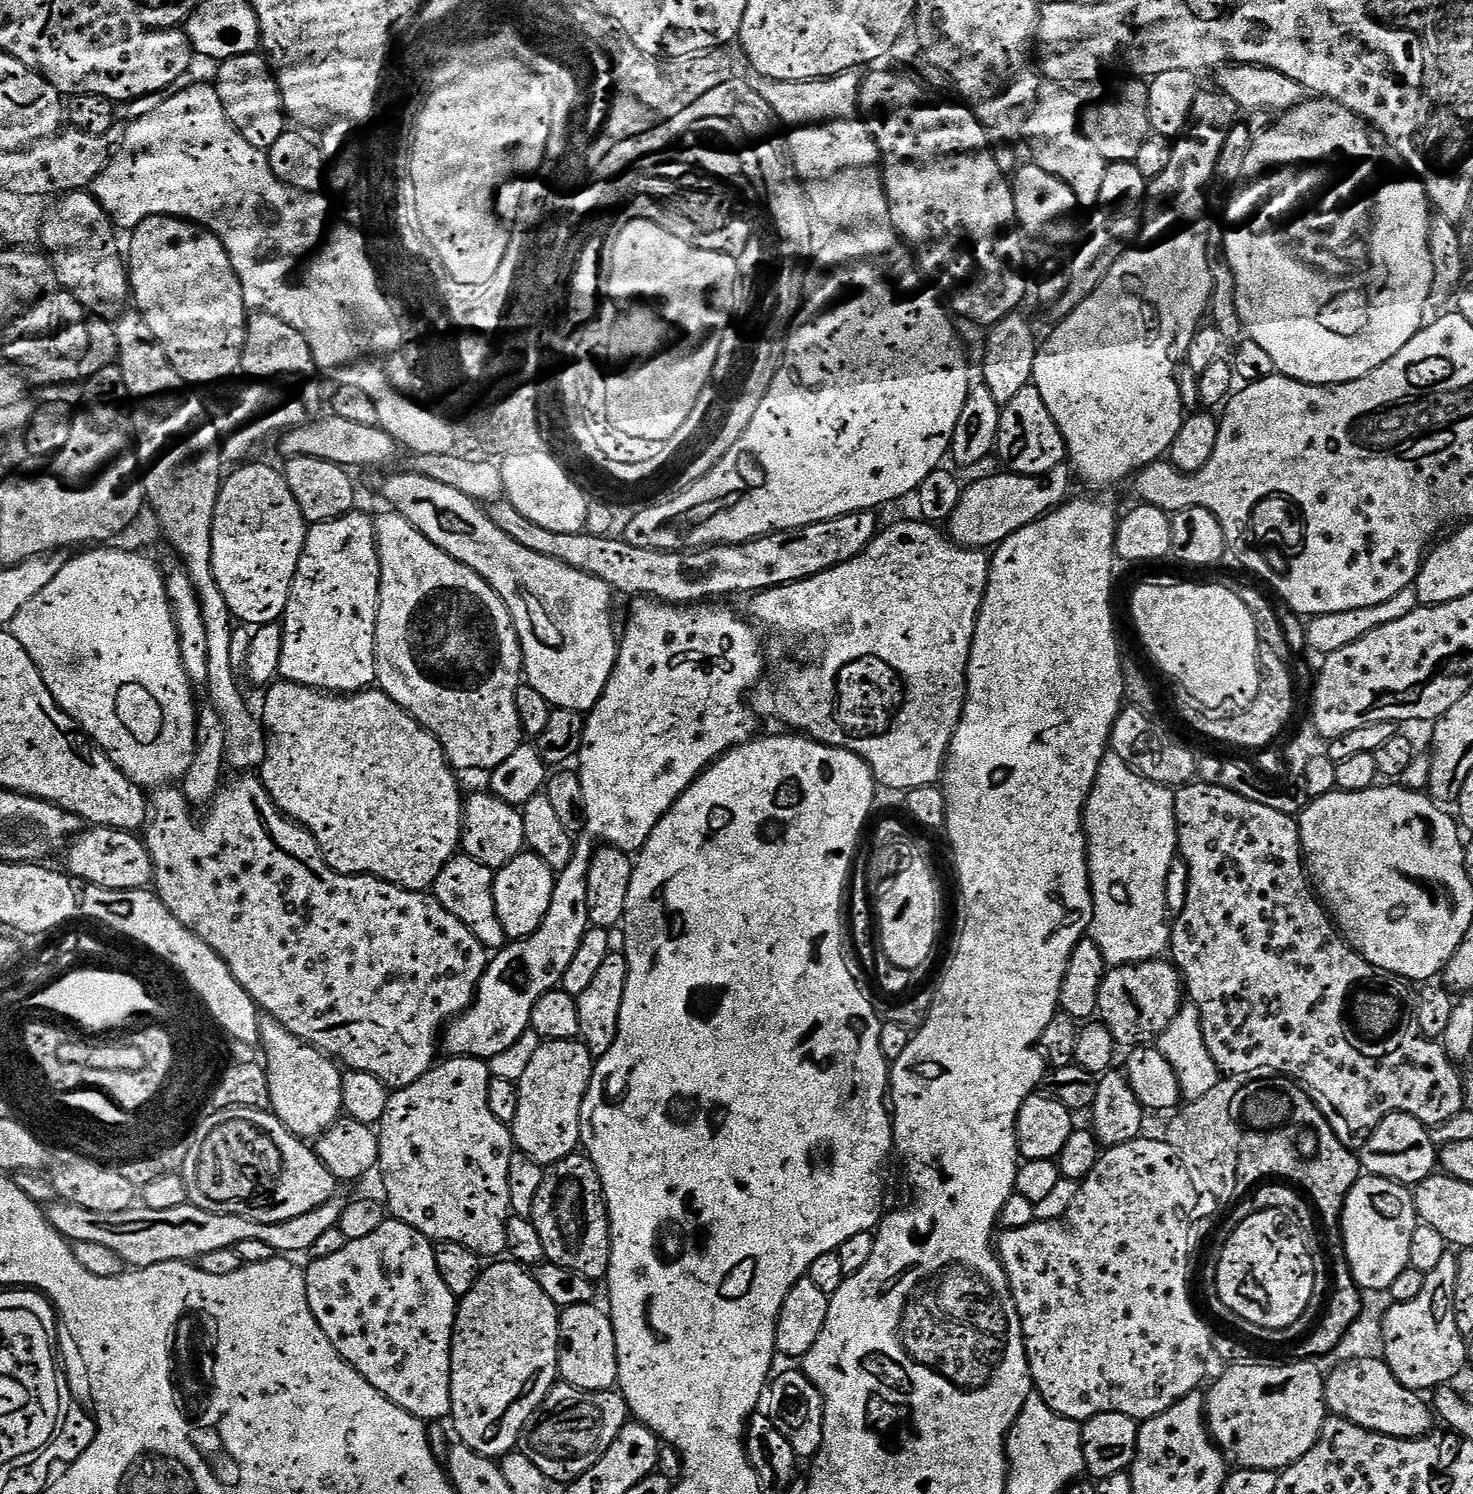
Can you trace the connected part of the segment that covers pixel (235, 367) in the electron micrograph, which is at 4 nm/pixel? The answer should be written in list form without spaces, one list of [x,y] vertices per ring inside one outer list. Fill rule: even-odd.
[[[176,216],[146,218],[138,227],[131,229],[130,236],[132,236],[132,241],[126,244],[126,267],[130,281],[131,299],[134,301],[134,304],[136,300],[135,307],[146,318],[146,323],[150,325],[150,330],[154,330],[154,334],[158,337],[158,342],[162,342],[162,350],[166,350],[170,362],[176,367],[178,374],[184,379],[184,383],[189,386],[216,384],[219,380],[226,379],[227,376],[237,375],[240,372],[240,363],[242,362],[242,354],[244,353],[250,312],[244,302],[242,282],[234,270],[232,259],[223,242],[209,228],[202,228],[198,224],[193,224],[191,220],[180,220]]]

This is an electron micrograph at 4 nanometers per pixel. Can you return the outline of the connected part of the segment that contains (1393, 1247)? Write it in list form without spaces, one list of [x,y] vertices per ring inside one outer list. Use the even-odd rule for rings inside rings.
[[[1361,1175],[1344,1203],[1340,1227],[1352,1276],[1365,1293],[1387,1293],[1389,1286],[1410,1267],[1410,1241],[1416,1229],[1416,1197],[1411,1187],[1381,1176]]]

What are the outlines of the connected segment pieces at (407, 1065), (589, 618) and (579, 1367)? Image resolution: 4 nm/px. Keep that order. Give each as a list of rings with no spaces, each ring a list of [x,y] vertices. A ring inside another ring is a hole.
[[[244,774],[236,778],[229,788],[228,785],[221,787],[214,803],[203,813],[205,816],[201,824],[196,824],[192,815],[194,809],[179,787],[165,786],[151,797],[150,819],[142,839],[152,859],[154,891],[166,910],[170,910],[170,914],[174,914],[182,926],[189,928],[224,959],[234,978],[238,978],[242,990],[250,994],[261,1013],[276,1020],[287,1032],[335,1058],[345,1069],[374,1074],[374,1078],[388,1085],[389,1089],[405,1088],[418,1082],[418,1078],[422,1078],[437,1063],[436,1048],[438,1052],[438,1037],[442,1029],[453,1018],[467,1012],[475,1000],[476,987],[488,969],[489,949],[484,948],[482,942],[478,942],[478,938],[474,938],[474,934],[470,934],[470,930],[466,930],[466,926],[454,918],[454,914],[447,912],[435,895],[411,892],[377,876],[343,876],[335,872],[325,862],[315,838],[276,807],[259,775]]]
[[[412,470],[408,472],[406,476],[392,476],[385,482],[384,500],[388,503],[385,505],[406,518],[414,530],[430,538],[430,542],[450,554],[450,558],[477,572],[500,595],[520,639],[527,684],[538,690],[553,709],[565,708],[581,714],[591,712],[616,665],[618,632],[612,629],[612,587],[570,566],[562,566],[562,562],[554,562],[554,558],[542,558],[542,554],[518,546],[514,538],[502,534],[502,530],[494,526],[491,515],[477,501],[450,486],[442,486],[442,482],[434,482]]]
[[[595,1303],[570,1306],[560,1314],[560,1374],[569,1388],[583,1392],[610,1392],[618,1384],[618,1350],[614,1342],[612,1317]]]

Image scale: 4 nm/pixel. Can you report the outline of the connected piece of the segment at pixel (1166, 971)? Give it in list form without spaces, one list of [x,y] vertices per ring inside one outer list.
[[[1167,959],[1112,966],[1105,971],[1104,980],[1098,989],[1098,1020],[1110,1030],[1117,1045],[1124,1047],[1125,1044],[1128,1050],[1148,1046],[1159,1041],[1170,1022],[1174,1022],[1185,996],[1182,973]]]

